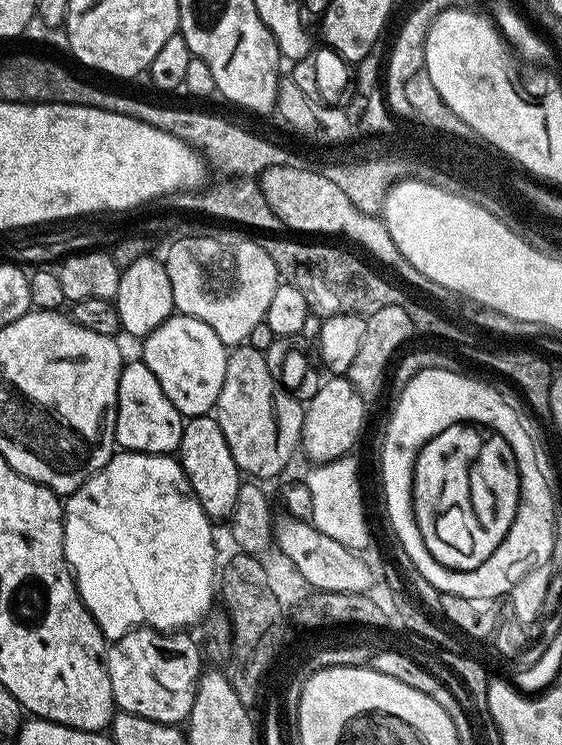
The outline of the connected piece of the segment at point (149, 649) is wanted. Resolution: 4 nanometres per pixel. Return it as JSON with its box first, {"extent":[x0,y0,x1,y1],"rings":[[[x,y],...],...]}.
{"extent":[107,628,202,726],"rings":[[[134,628],[107,649],[110,686],[119,711],[159,724],[176,726],[187,721],[202,675],[201,645],[197,641],[195,644],[188,635],[184,630],[160,632],[157,628]]]}

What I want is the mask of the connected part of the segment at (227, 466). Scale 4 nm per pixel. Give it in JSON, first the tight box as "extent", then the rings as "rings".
{"extent":[178,415,242,521],"rings":[[[215,415],[185,419],[178,459],[184,468],[184,479],[190,482],[192,492],[209,520],[227,521],[234,510],[234,502],[238,502],[242,473],[234,462],[234,454],[230,454],[230,446],[226,446],[226,434],[222,434],[222,426],[218,426]]]}

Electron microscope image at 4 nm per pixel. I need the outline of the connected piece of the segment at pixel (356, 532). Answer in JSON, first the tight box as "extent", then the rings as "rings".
{"extent":[306,454,368,550],"rings":[[[349,454],[339,456],[336,460],[332,460],[329,464],[313,467],[312,473],[306,477],[306,483],[310,490],[310,499],[314,502],[312,507],[311,523],[318,530],[322,530],[322,534],[327,534],[330,538],[334,538],[334,542],[344,540],[342,546],[353,550],[364,550],[368,544],[368,516],[364,513],[364,496],[360,493],[360,468],[356,465],[355,455]]]}

